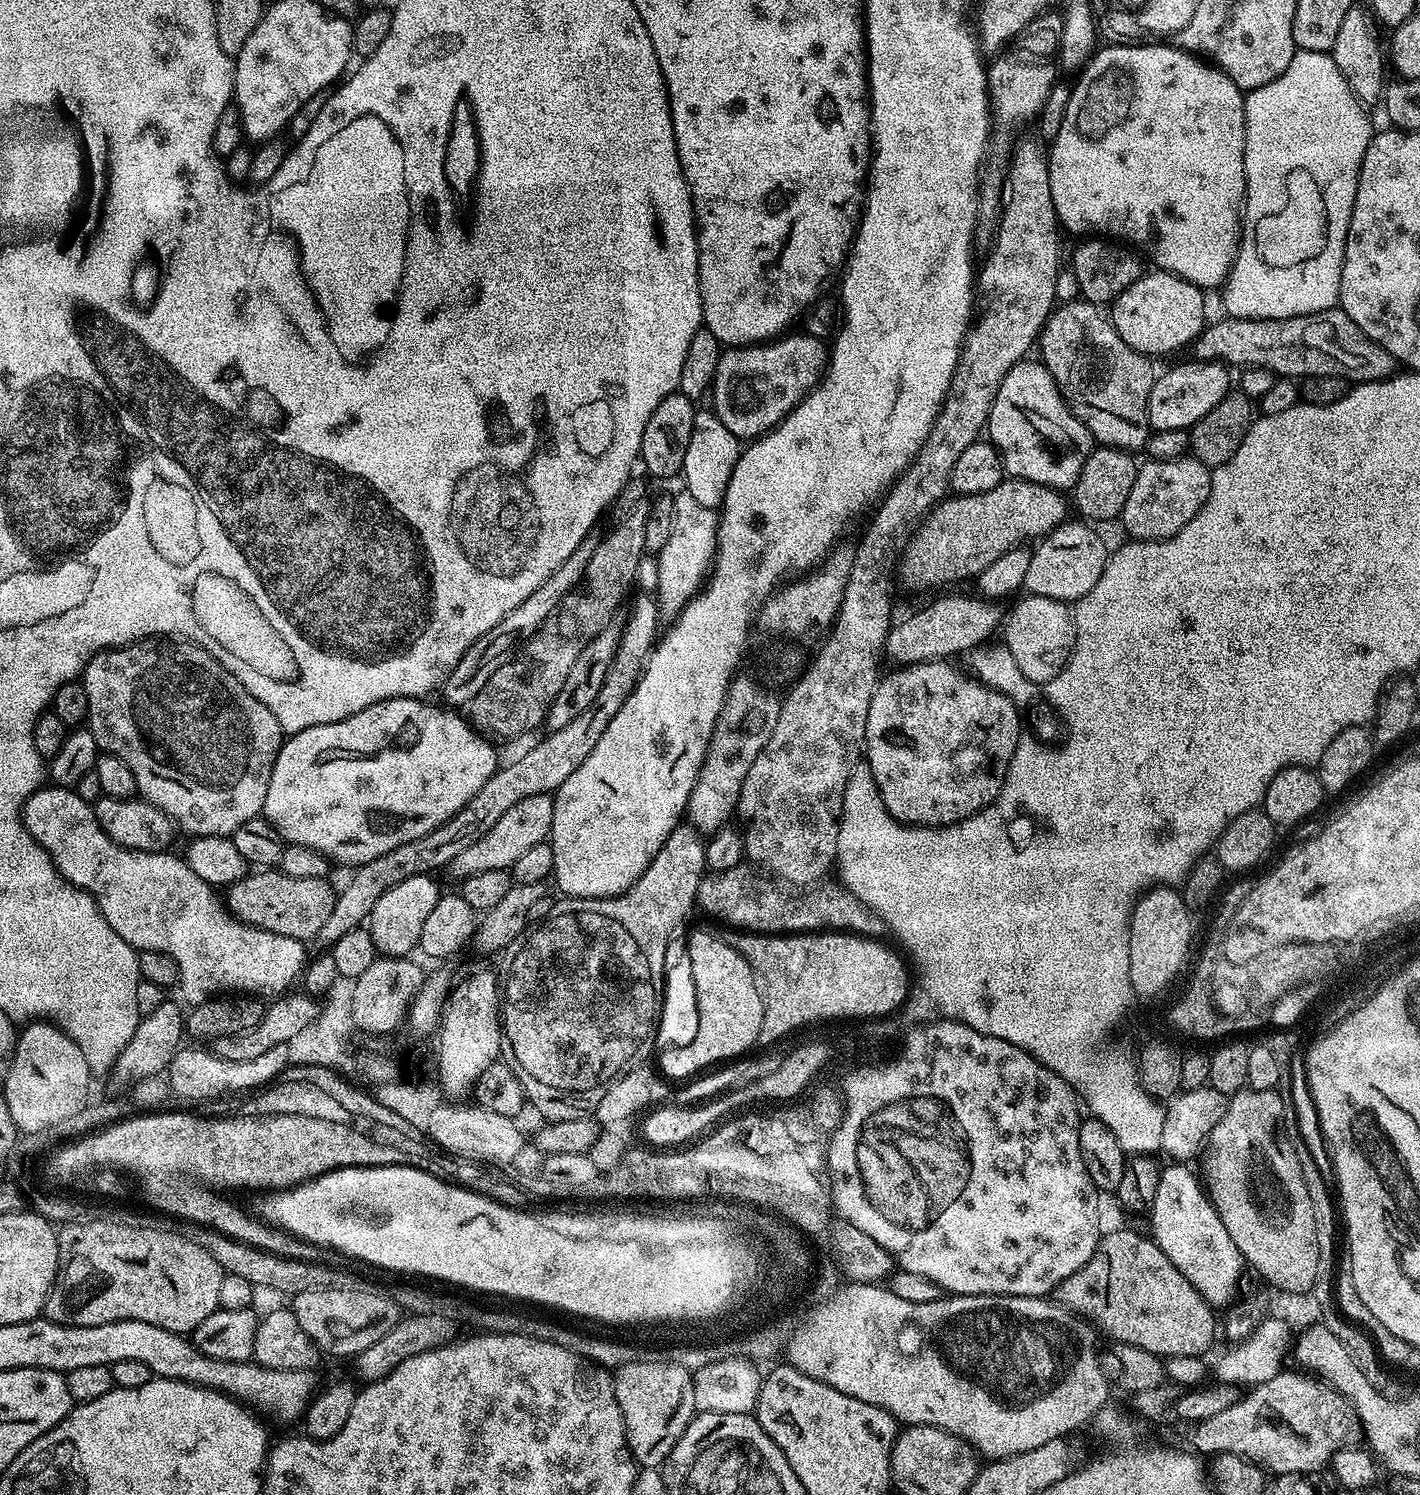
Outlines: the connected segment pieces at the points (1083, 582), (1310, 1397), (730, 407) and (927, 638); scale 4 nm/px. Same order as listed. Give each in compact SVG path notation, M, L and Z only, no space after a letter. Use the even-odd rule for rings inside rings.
M1066 520L1052 529L1033 549L1023 587L1035 596L1050 597L1065 602L1075 602L1090 592L1094 583L1102 576L1108 564L1110 548L1091 525L1077 520Z
M1281 1370L1276 1377L1245 1391L1240 1399L1234 1402L1234 1406L1228 1406L1226 1410L1214 1414L1214 1418L1199 1421L1201 1448L1199 1451L1212 1452L1211 1454L1229 1452L1245 1456L1253 1464L1259 1464L1261 1468L1276 1476L1295 1472L1313 1474L1312 1472L1318 1471L1319 1468L1327 1469L1331 1465L1332 1457L1341 1448L1349 1447L1353 1443L1352 1435L1356 1430L1358 1432L1358 1420L1352 1411L1352 1405L1336 1388L1303 1371L1295 1371Z
M784 334L779 338L762 344L749 346L728 346L723 349L718 358L716 377L712 379L710 397L714 413L730 430L730 434L748 442L759 438L766 432L771 432L822 379L822 373L827 369L830 359L830 348L825 341L807 334L792 336Z
M944 596L929 608L913 614L909 620L895 625L888 633L886 652L900 666L922 664L929 660L952 658L959 652L968 654L980 644L991 641L1002 624L1000 604L995 599L974 596Z

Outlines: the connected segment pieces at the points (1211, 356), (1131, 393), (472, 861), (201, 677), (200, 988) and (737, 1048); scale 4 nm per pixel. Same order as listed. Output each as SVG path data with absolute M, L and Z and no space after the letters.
M1335 306L1310 316L1289 317L1286 320L1225 318L1217 324L1209 323L1194 342L1195 355L1202 360L1219 360L1225 365L1261 366L1271 368L1280 378L1305 378L1314 375L1344 376L1351 382L1386 380L1398 372L1398 363L1382 346L1378 346L1344 313Z
M1076 298L1073 304L1062 304L1053 311L1040 330L1038 352L1040 348L1042 362L1048 367L1058 390L1068 401L1068 407L1087 426L1088 433L1097 445L1125 450L1143 449L1150 435L1148 399L1158 375L1157 369L1152 369L1153 361L1141 352L1130 350L1130 346L1126 346L1126 342L1118 338L1111 319L1105 313L1103 316L1100 313L1103 311L1097 305L1080 298Z
M534 794L510 806L510 810L506 810L506 814L502 814L502 818L498 818L498 822L494 822L494 826L490 826L490 830L478 838L478 842L466 846L466 850L452 860L450 872L457 876L457 881L462 882L467 876L482 874L485 870L510 870L514 862L526 854L526 850L545 843L551 837L554 822L552 802L551 795Z
M149 638L137 640L135 644L126 644L122 648L109 648L107 652L100 652L90 658L90 662L84 667L82 683L88 699L88 718L86 727L94 734L94 742L101 753L117 756L130 766L130 774L134 774L137 793L147 800L172 820L177 829L189 832L189 837L197 836L226 836L231 837L242 822L250 822L257 819L264 811L266 802L266 790L270 790L270 774L274 770L274 762L280 753L280 745L286 739L286 733L278 726L278 718L238 682L236 676L232 676L226 669L220 667L220 663L209 654L205 648L187 642L177 642L172 638Z
M42 786L36 791L31 798L24 803L24 811L22 819L28 827L28 832L34 837L36 841L44 847L50 854L53 861L56 863L56 868L69 881L76 885L76 887L83 888L85 892L96 900L96 904L102 910L102 914L106 918L106 922L110 922L110 926L114 926L114 934L118 934L118 938L122 938L126 943L140 952L146 950L154 950L166 954L170 958L174 958L174 962L178 966L180 975L178 977L178 989L184 995L183 1003L188 1006L195 1006L206 1002L209 998L217 994L255 994L260 998L272 998L277 994L284 994L289 991L288 988L292 983L297 983L298 977L303 973L306 967L306 959L304 960L304 948L306 948L305 941L291 940L288 936L282 934L274 934L270 930L262 930L255 928L254 925L244 923L243 920L237 918L226 907L225 901L220 900L215 896L213 885L207 884L202 878L198 878L198 874L194 874L194 870L190 870L187 859L172 856L171 851L167 852L131 852L129 848L118 846L118 842L114 842L102 830L102 826L94 818L94 808L85 802L77 792L71 788L57 788L55 786Z
M692 932L688 938L691 959L691 973L694 978L694 991L697 995L698 1006L698 1034L693 1042L681 1048L665 1048L659 1053L658 1067L666 1070L669 1081L687 1081L713 1066L719 1065L719 1060L728 1060L731 1056L740 1056L753 1043L760 1039L762 1030L762 1014L764 1013L764 997L756 975L752 973L752 967L728 945L727 939L711 936L708 932Z

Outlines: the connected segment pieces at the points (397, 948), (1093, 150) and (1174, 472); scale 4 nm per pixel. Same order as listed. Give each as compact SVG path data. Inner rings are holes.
M431 875L406 878L406 882L398 882L398 886L386 890L386 894L374 902L374 910L370 910L366 927L380 956L408 956L417 951L422 926L442 895L442 888L432 880L435 879Z
M1116 44L1113 48L1102 48L1084 65L1079 73L1080 81L1074 86L1071 85L1068 105L1062 118L1062 130L1058 130L1058 134L1050 142L1046 152L1050 170L1050 194L1059 227L1065 233L1066 231L1084 232L1080 234L1095 234L1100 238L1119 238L1129 245L1137 244L1132 246L1139 249L1145 257L1148 255L1156 263L1153 265L1157 269L1173 272L1178 278L1197 284L1199 288L1205 290L1216 287L1219 289L1227 280L1232 264L1236 260L1242 233L1242 209L1246 199L1244 190L1245 93L1225 72L1221 72L1211 63L1184 51L1179 46L1171 48L1168 44Z
M1191 454L1182 455L1177 460L1148 458L1145 461L1137 467L1130 498L1126 498L1126 506L1120 511L1118 520L1124 523L1131 539L1165 540L1178 534L1178 530L1202 510L1206 498L1210 498L1212 473Z

